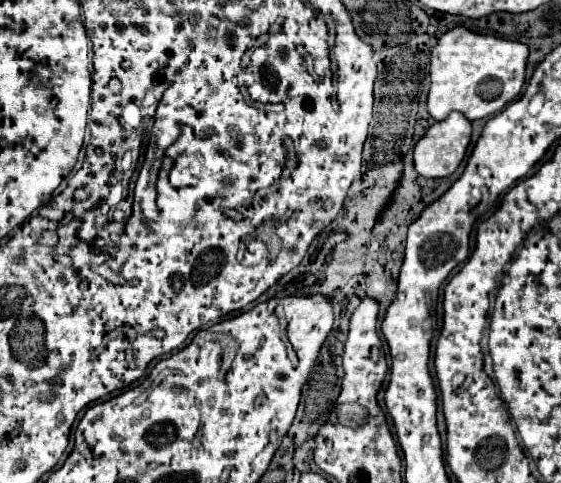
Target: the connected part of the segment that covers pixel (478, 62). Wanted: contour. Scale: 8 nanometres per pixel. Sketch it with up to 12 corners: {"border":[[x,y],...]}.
{"border":[[445,32],[431,50],[427,112],[469,120],[521,94],[521,42]]}

